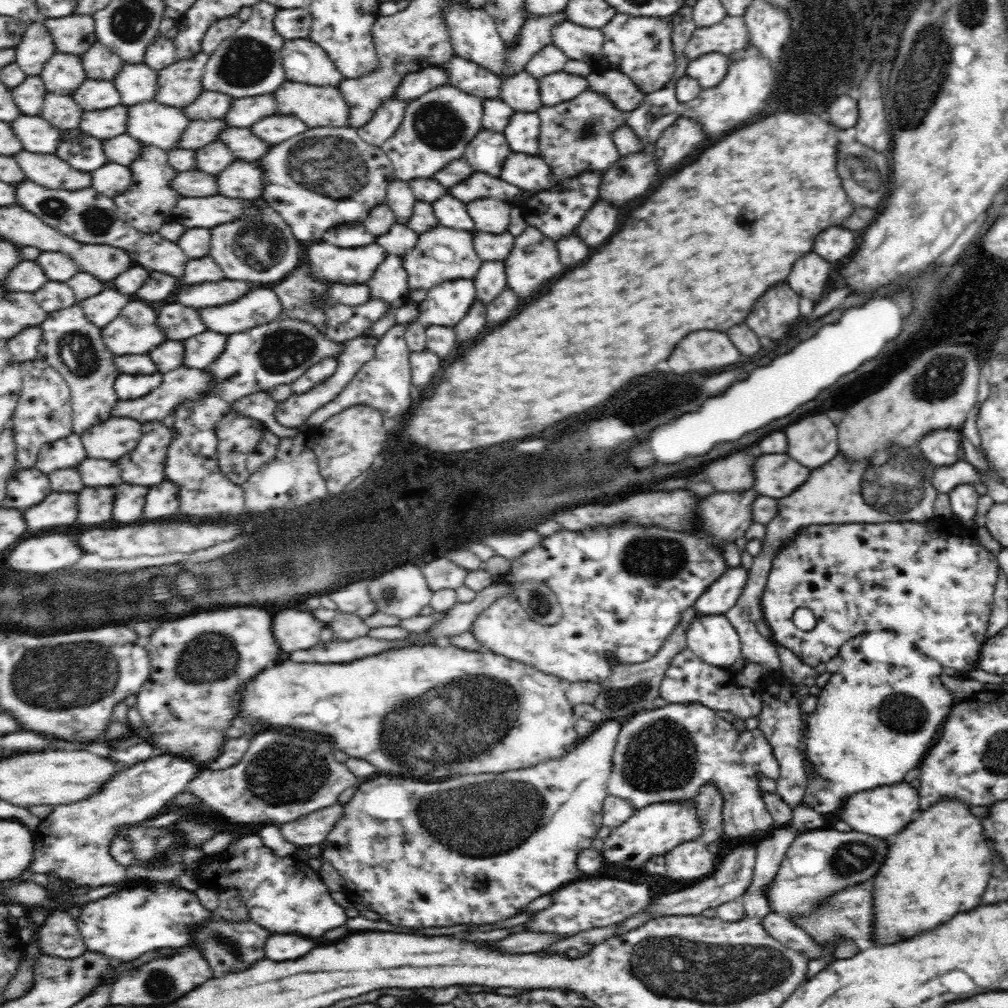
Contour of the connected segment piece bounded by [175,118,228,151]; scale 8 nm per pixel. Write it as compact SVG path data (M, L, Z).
M223 118L190 121L175 146L177 146L177 148L195 151L214 142L224 127L228 126Z

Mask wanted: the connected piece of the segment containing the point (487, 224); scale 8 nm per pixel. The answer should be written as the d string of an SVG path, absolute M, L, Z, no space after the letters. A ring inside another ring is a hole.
M482 198L480 202L466 204L468 214L474 221L474 231L502 234L510 227L511 208L498 198Z

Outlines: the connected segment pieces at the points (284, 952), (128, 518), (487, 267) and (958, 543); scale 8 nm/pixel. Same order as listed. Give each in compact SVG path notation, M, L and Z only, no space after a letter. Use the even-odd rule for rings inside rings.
M274 933L266 942L266 959L284 962L293 961L314 948L314 942L304 935Z
M122 483L116 486L116 498L110 524L135 524L146 504L148 487Z
M483 261L473 278L476 287L476 302L482 302L487 306L496 300L496 296L502 294L507 287L504 264L504 261Z
M928 519L923 522L880 522L880 523L844 523L841 525L808 525L804 528L798 529L792 536L793 539L787 544L787 547L778 550L771 564L771 571L763 592L761 600L762 610L766 622L772 631L774 644L779 644L788 648L804 665L811 668L816 668L820 663L827 663L833 657L839 656L840 647L850 640L858 636L858 634L865 634L860 644L860 650L852 658L853 654L844 654L844 662L840 668L844 668L844 678L846 676L846 668L852 666L866 666L866 664L876 664L878 668L884 668L892 672L892 678L886 678L886 692L900 692L900 682L896 682L896 674L894 672L904 672L906 674L914 674L920 678L938 678L942 674L943 667L953 668L958 674L970 673L978 668L979 655L981 648L987 642L986 628L990 622L990 614L992 614L992 602L994 590L996 590L996 580L998 580L999 564L997 553L988 550L978 542L978 537L974 536L972 528L968 527L968 552L950 552L950 544L952 548L956 546L958 550L964 550L962 544L966 544L966 536L948 536L944 532L944 524L936 522L936 520ZM798 608L809 608L812 610L816 625L812 630L804 631L794 625L792 621L792 614Z

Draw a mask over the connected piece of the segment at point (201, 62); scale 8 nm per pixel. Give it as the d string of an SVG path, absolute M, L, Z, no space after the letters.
M200 51L192 58L178 59L157 71L157 91L154 101L166 106L183 106L193 103L204 91L202 73L209 55Z

